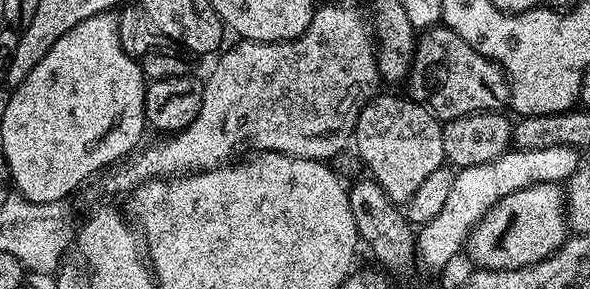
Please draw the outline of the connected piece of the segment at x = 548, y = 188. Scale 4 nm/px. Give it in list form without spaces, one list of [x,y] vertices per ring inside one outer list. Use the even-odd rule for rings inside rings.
[[[538,183],[501,197],[467,234],[465,255],[484,271],[521,269],[554,255],[568,238],[564,188],[558,183]]]

